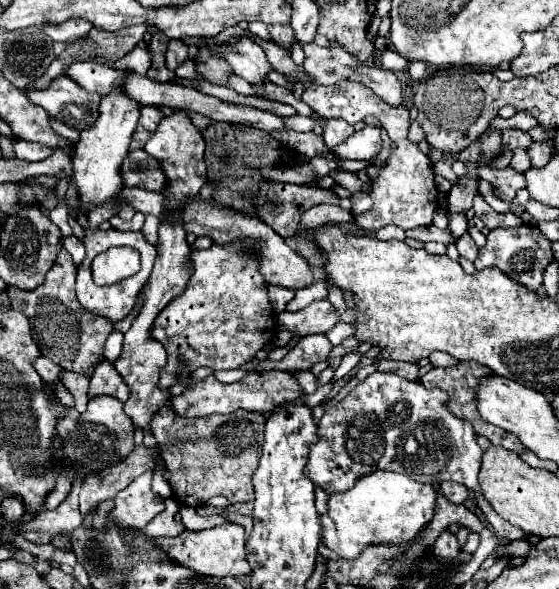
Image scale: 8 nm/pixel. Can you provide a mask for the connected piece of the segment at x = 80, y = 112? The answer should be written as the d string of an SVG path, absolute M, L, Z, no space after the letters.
M67 75L55 77L47 89L31 89L31 85L27 85L25 95L33 105L45 109L51 119L57 119L77 131L91 129L99 117L97 109L101 97L83 91Z

